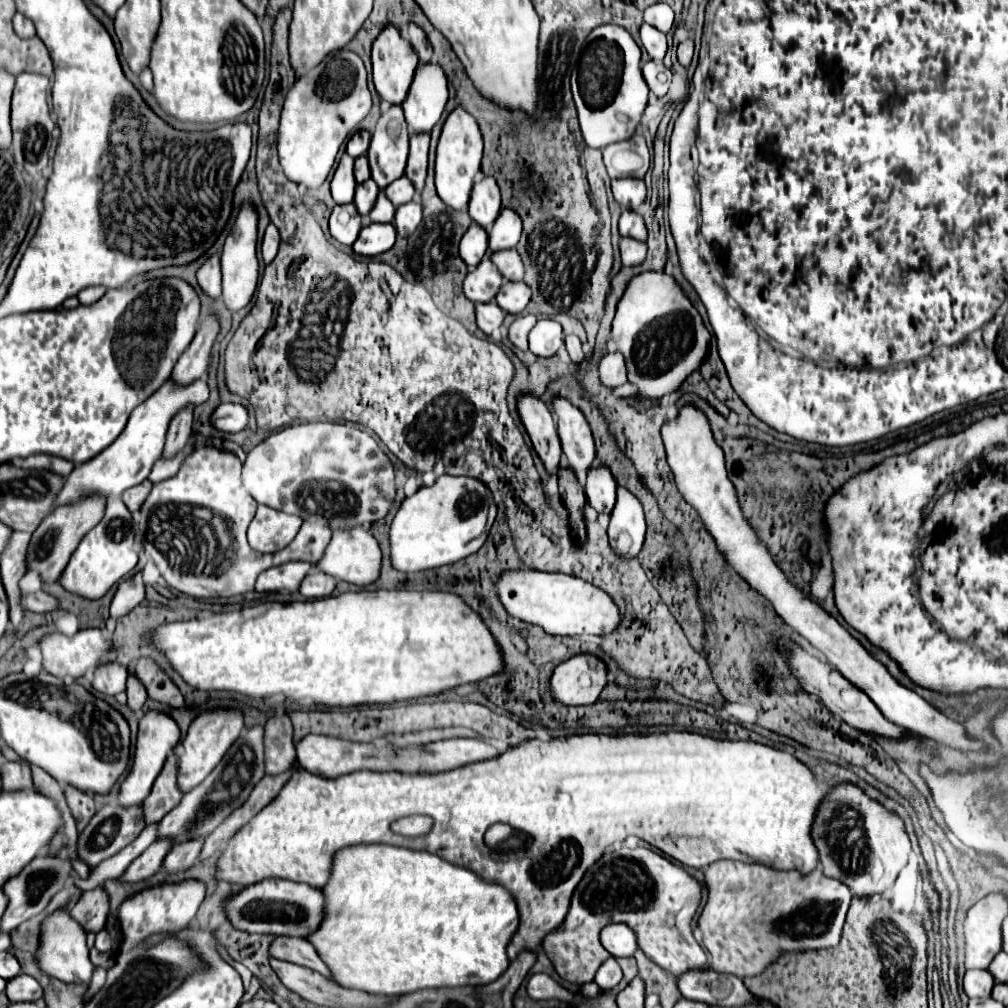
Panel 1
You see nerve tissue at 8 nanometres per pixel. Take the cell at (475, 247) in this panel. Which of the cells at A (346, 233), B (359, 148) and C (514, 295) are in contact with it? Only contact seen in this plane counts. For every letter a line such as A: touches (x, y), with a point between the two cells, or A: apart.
A: apart
B: apart
C: apart

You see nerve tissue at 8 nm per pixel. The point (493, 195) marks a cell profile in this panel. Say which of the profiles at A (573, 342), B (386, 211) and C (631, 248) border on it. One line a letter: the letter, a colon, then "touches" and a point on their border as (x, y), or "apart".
A: apart
B: apart
C: apart

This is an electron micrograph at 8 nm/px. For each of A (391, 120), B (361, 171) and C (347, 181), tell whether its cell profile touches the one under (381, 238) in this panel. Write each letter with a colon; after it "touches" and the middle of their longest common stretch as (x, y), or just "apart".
A: apart
B: apart
C: apart

